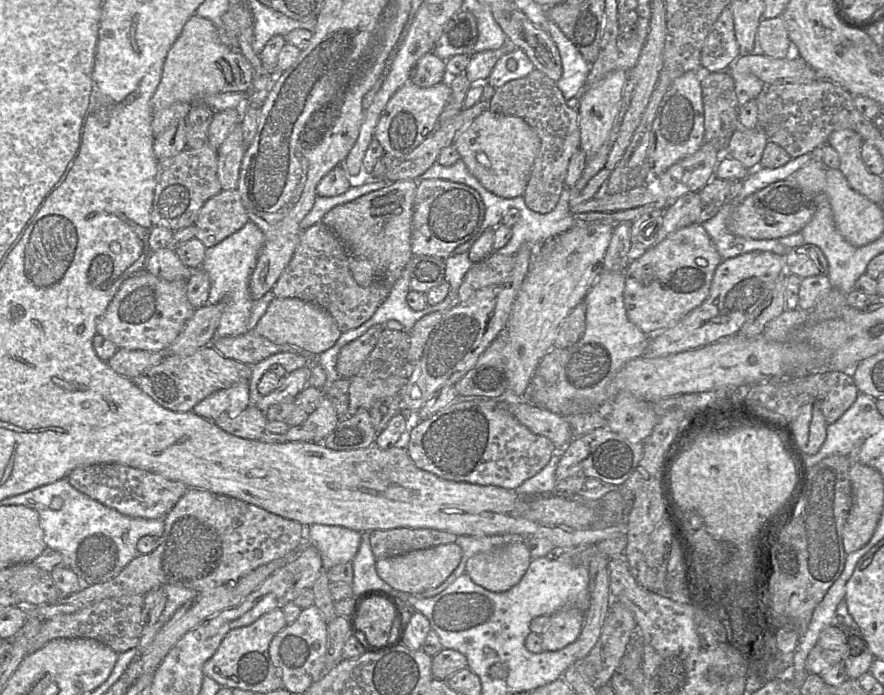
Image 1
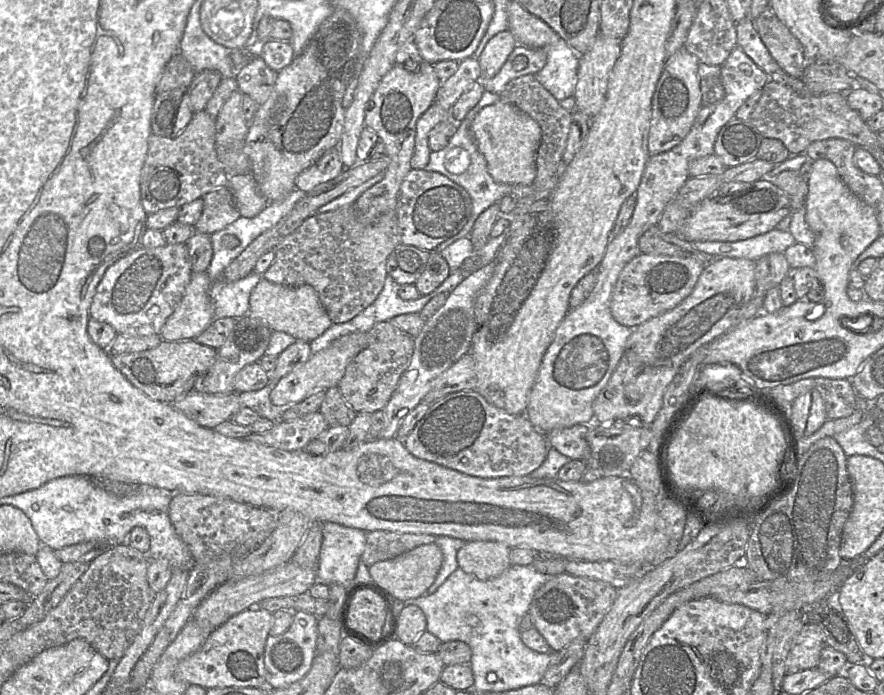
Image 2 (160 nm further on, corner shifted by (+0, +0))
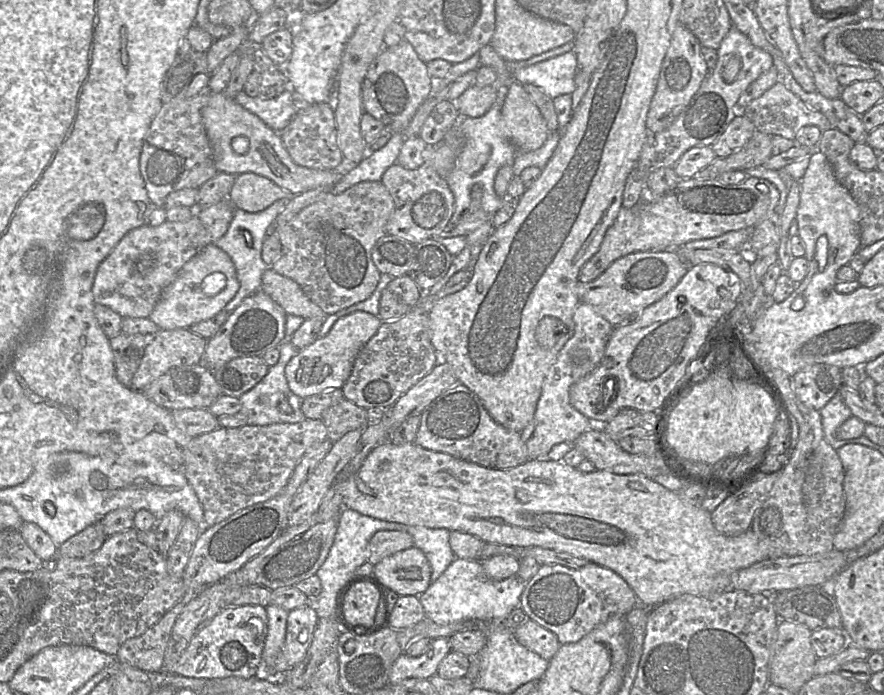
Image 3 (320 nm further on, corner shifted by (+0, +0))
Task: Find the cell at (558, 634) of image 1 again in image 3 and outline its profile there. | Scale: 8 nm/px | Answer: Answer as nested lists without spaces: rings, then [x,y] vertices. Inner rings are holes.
[[[589,562],[578,569],[560,564],[542,564],[538,572],[526,582],[519,607],[529,619],[556,634],[559,643],[563,645],[578,642],[597,625],[614,615],[626,615],[638,604],[634,591],[620,575],[604,566]]]

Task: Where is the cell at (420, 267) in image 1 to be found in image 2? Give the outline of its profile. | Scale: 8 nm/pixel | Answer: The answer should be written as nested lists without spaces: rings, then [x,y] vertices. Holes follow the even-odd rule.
[[[401,243],[387,258],[387,273],[399,285],[415,284],[424,271],[429,256],[429,251]]]

